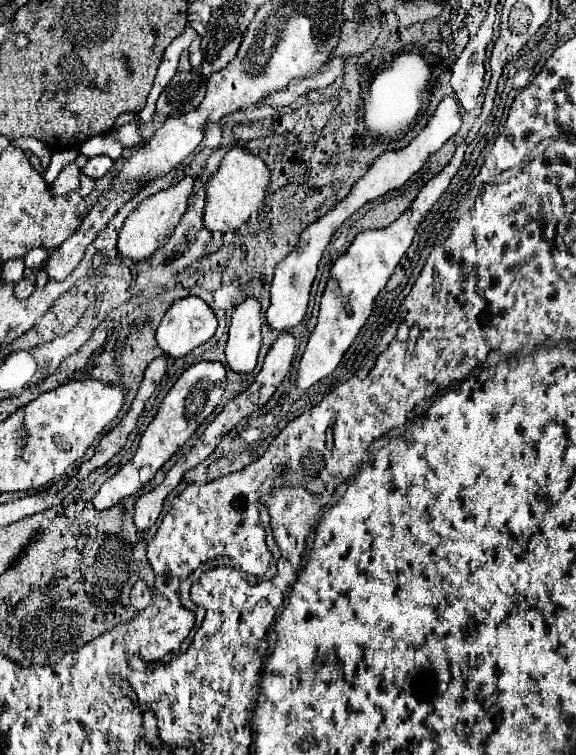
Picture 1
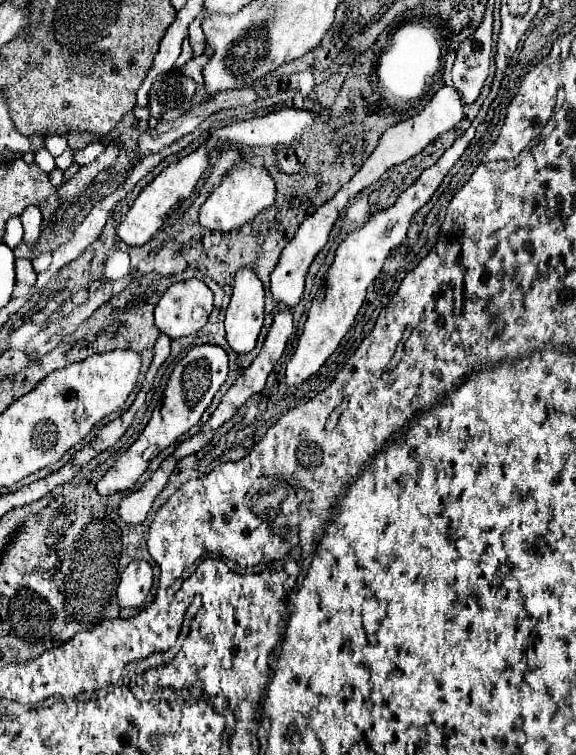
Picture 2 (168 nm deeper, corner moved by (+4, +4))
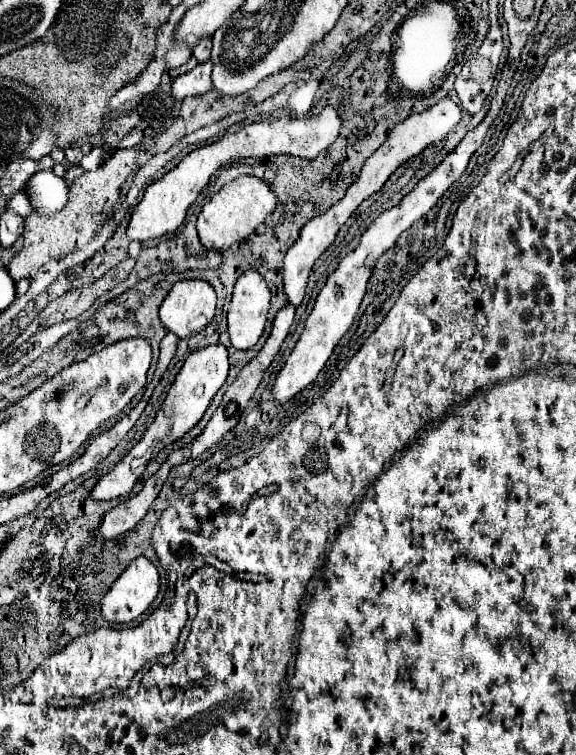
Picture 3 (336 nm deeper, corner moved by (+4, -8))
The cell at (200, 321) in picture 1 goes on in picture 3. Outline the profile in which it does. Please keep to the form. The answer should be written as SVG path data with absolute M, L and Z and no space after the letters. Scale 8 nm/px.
M205 280L177 282L161 304L159 318L177 338L191 338L207 328L215 314L215 290Z

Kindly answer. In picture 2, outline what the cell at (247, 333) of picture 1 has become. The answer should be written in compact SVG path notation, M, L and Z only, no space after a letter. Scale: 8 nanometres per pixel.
M241 268L235 274L231 302L225 312L227 342L237 352L251 352L263 326L265 290L263 282L251 268Z

